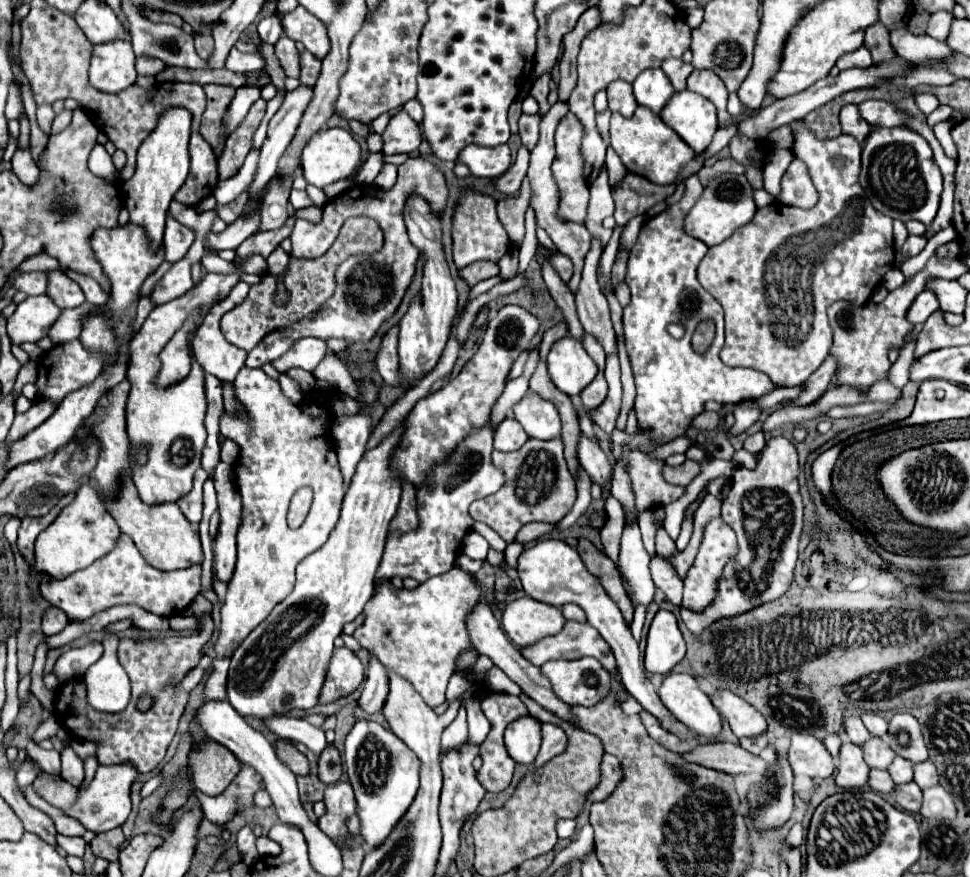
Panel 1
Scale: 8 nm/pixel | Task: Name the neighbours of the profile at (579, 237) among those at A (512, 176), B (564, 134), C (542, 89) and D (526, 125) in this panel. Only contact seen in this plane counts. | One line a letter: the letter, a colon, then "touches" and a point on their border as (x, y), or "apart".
A: touches (528, 164)
B: touches (555, 179)
C: touches (546, 113)
D: touches (538, 136)

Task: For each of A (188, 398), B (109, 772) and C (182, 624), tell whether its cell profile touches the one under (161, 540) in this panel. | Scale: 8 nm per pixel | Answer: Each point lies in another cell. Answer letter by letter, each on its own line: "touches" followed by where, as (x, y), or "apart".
A: touches (142, 499)
B: apart
C: apart

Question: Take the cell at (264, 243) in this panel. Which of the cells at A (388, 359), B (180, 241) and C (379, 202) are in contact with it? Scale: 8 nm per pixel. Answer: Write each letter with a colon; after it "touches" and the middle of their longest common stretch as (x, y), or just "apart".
A: apart
B: apart
C: touches (293, 227)

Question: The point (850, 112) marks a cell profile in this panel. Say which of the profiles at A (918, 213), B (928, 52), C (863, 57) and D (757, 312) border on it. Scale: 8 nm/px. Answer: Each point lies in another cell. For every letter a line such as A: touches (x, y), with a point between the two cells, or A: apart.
A: touches (868, 136)
B: apart
C: apart
D: touches (852, 137)

